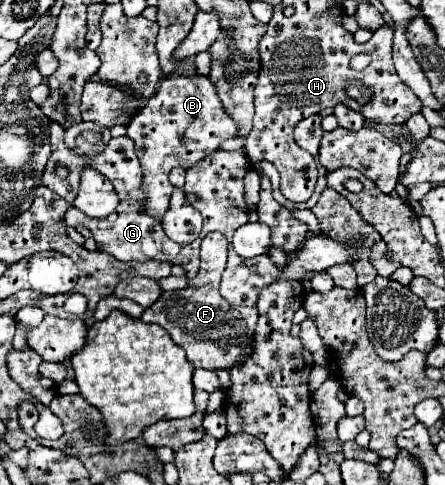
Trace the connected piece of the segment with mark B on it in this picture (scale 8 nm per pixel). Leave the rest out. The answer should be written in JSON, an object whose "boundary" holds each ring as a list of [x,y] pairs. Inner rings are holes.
{"boundary":[[[170,75],[160,81],[154,97],[150,97],[138,117],[130,121],[126,135],[136,143],[136,155],[142,167],[140,191],[146,195],[144,213],[162,221],[174,189],[168,181],[170,169],[190,169],[194,163],[218,151],[224,139],[238,135],[238,125],[230,113],[226,113],[214,83],[208,81],[208,77]]]}

